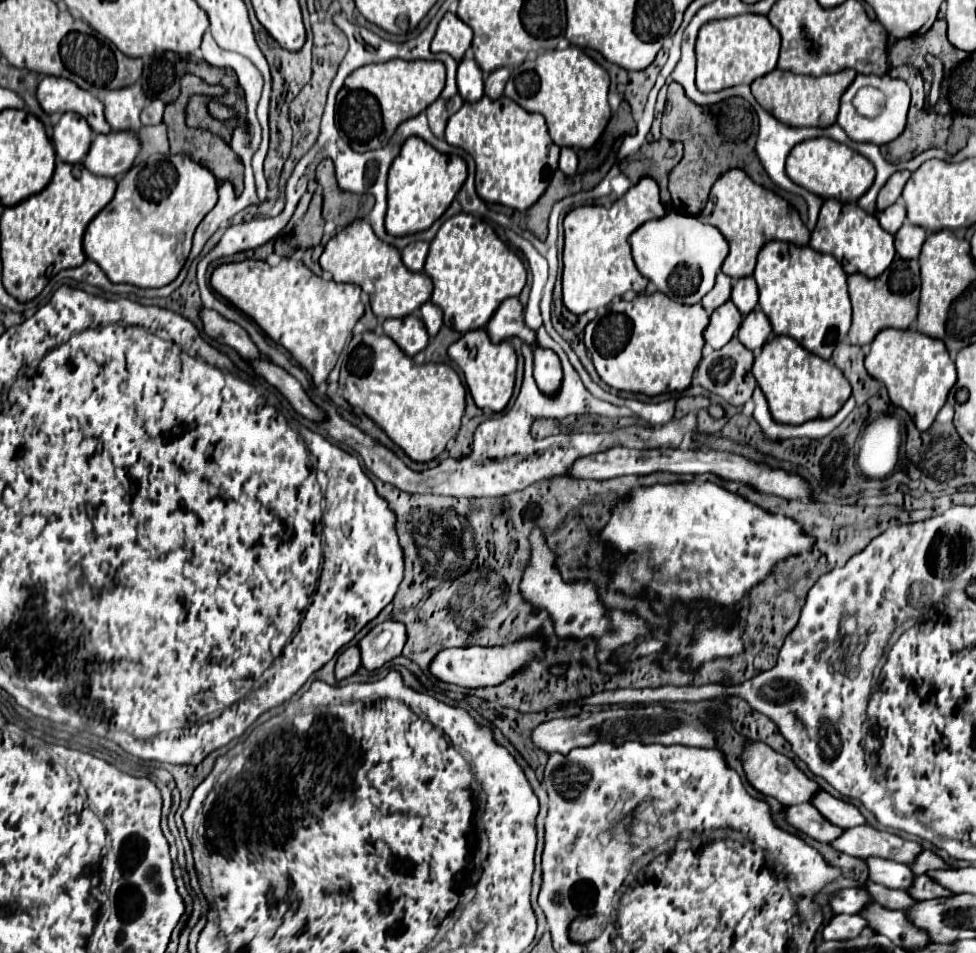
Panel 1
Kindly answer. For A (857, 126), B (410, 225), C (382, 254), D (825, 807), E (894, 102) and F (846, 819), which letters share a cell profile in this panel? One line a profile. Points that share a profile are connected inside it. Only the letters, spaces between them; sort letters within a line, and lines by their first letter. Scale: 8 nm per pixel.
A E
B
C
D F

